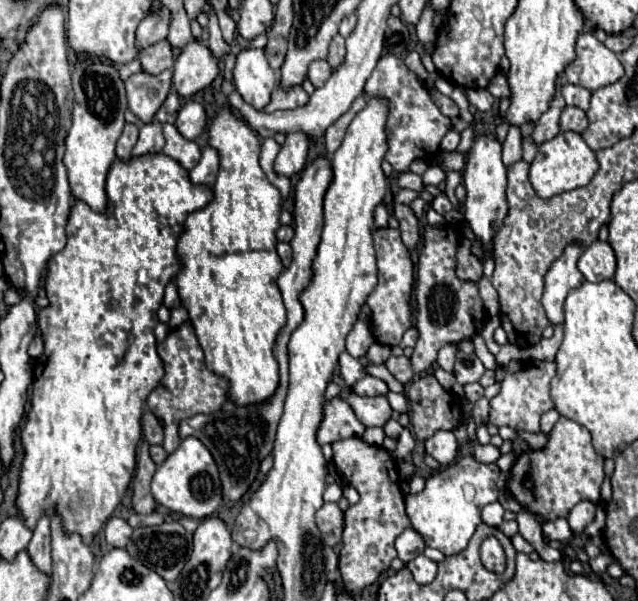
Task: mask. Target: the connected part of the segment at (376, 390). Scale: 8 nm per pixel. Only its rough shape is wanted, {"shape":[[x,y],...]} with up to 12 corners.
{"shape":[[365,375],[353,391],[375,397],[389,389],[381,379]]}

